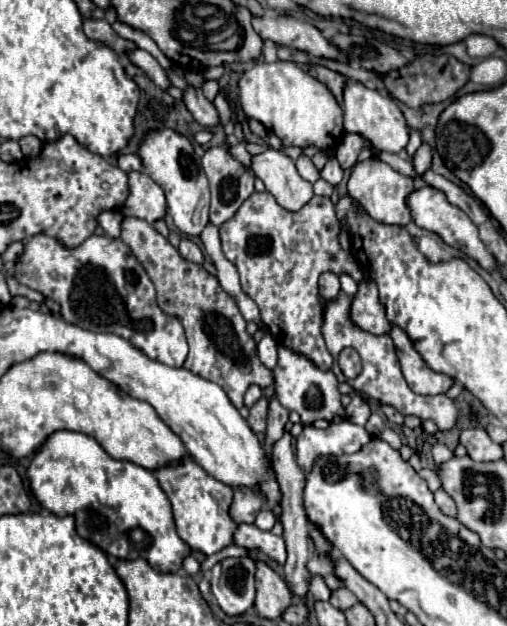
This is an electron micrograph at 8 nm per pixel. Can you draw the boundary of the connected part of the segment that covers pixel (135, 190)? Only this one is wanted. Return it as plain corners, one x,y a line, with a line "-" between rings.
130,171
128,183
130,183
130,197
124,205
126,215
144,219
148,223
162,219
166,211
164,191
150,179
150,175
144,171

